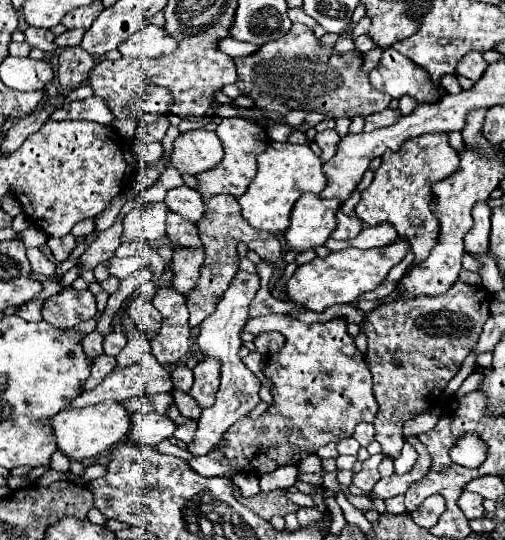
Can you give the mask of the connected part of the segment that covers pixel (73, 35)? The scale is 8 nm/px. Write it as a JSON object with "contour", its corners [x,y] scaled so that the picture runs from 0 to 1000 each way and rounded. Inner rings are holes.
{"contour":[[[154,52],[154,56],[131,56],[127,63],[111,67],[111,81],[123,85],[123,89],[131,89],[131,85],[154,85],[154,81],[162,78],[166,63],[170,63],[166,52]]]}

